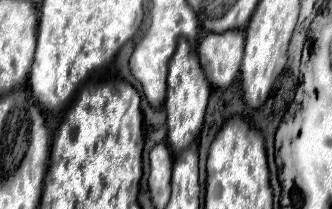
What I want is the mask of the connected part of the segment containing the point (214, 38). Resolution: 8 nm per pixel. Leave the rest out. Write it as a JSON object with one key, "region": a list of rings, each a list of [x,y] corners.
{"region":[[[228,30],[222,34],[210,32],[202,38],[202,42],[198,46],[200,66],[202,66],[208,82],[214,88],[228,88],[234,82],[234,78],[238,76],[238,70],[240,70],[242,54],[244,54],[244,30]]]}

